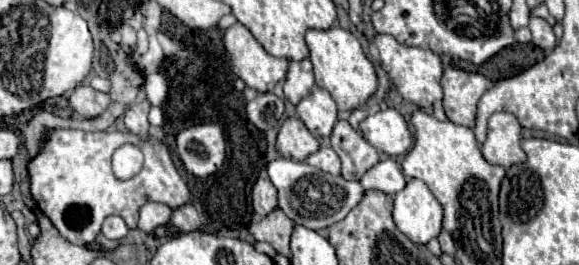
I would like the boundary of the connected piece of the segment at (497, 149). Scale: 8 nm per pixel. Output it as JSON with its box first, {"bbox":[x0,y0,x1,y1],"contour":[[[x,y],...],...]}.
{"bbox":[481,113,525,169],"contour":[[[493,113],[489,119],[487,139],[481,145],[481,151],[489,163],[507,169],[525,161],[521,139],[521,125],[517,123],[515,115]]]}

